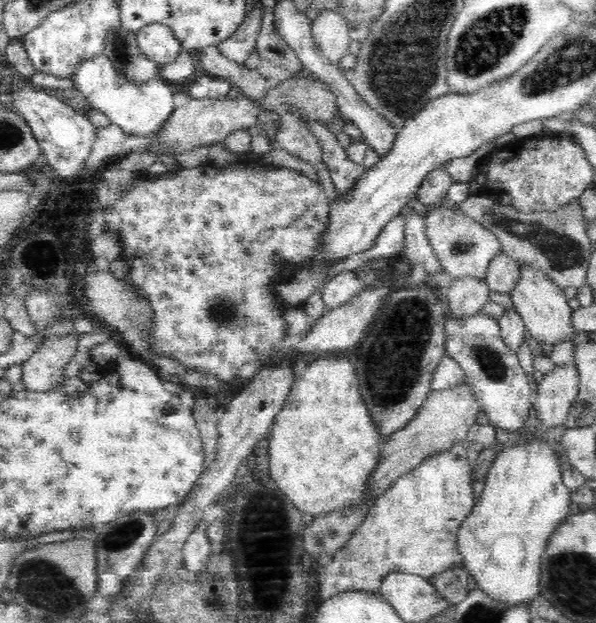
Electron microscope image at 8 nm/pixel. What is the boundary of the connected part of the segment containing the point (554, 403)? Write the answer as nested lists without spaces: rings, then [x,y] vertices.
[[[574,361],[570,366],[555,367],[548,375],[544,375],[533,394],[533,411],[544,430],[565,426],[573,401],[578,395],[578,384],[579,373]]]

